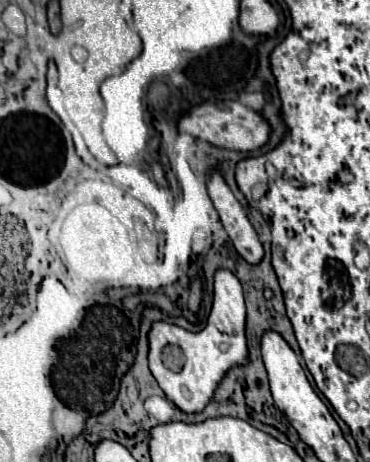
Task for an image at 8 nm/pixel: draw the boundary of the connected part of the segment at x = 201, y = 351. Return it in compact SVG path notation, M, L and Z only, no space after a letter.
M219 269L215 273L215 297L207 325L199 333L185 331L177 325L155 323L149 333L149 369L157 379L163 393L183 411L201 413L211 401L219 381L227 369L247 363L247 337L245 337L245 299L239 279Z

